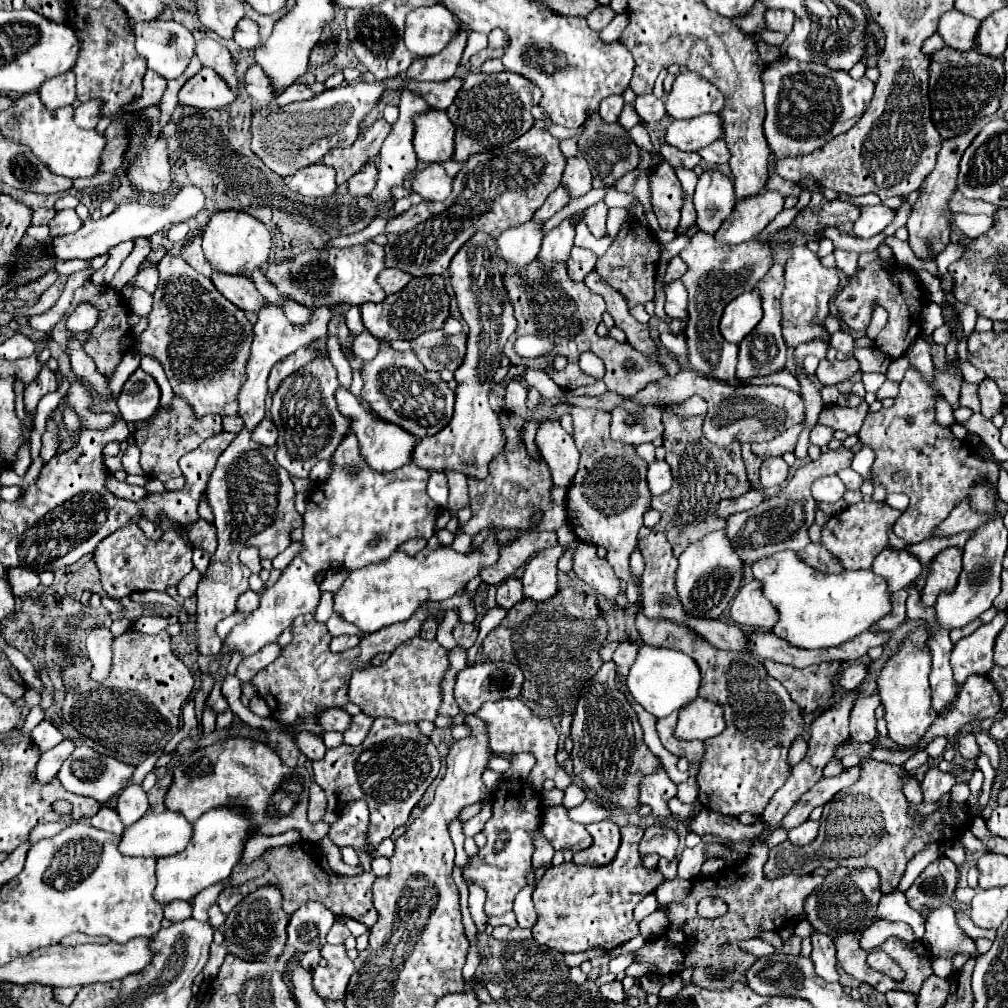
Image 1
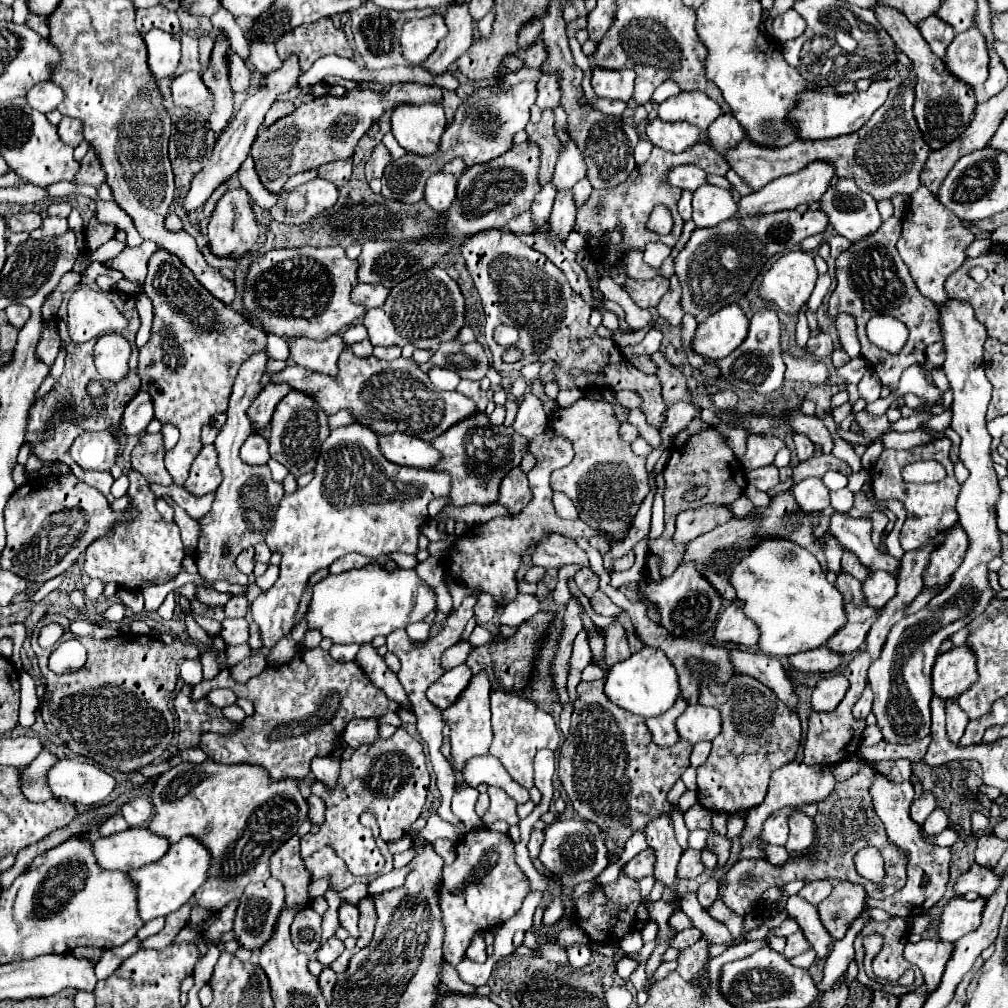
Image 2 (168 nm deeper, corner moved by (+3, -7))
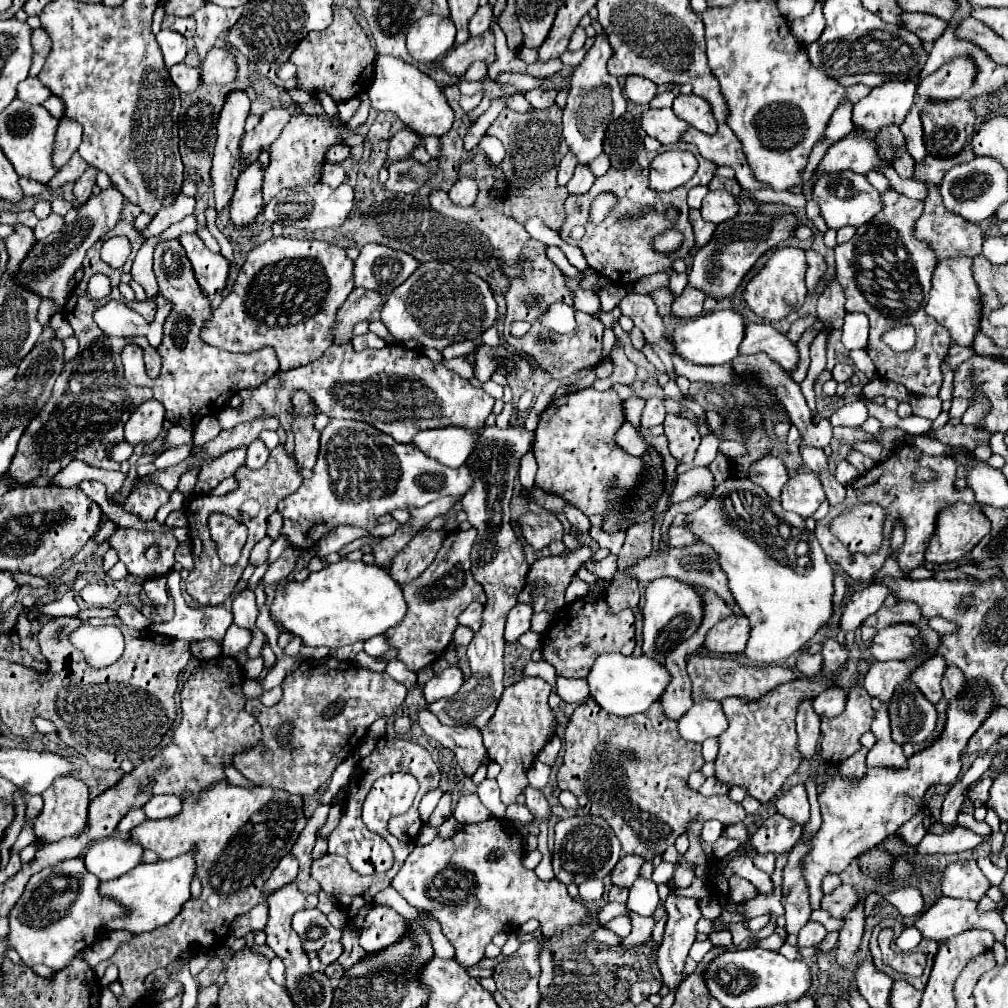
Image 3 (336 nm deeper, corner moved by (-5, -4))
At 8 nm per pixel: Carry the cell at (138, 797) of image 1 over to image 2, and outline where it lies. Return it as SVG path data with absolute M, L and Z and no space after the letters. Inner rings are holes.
M131 799L129 803L125 803L121 807L121 815L129 823L129 827L143 825L149 819L151 811L153 811L153 807L151 807L149 799Z

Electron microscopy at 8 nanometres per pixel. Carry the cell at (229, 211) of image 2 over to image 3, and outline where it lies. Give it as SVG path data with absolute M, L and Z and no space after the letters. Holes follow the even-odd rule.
M253 160L245 170L241 170L237 178L237 188L231 198L231 218L235 224L251 224L255 216L263 208L263 196L261 196L261 186L263 186L263 166L259 160Z

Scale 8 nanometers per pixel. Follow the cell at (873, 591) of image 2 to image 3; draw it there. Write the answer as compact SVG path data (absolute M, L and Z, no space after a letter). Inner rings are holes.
M867 582L861 590L857 590L845 604L843 608L843 614L839 618L839 626L845 630L845 632L851 632L851 630L857 630L861 626L861 622L875 614L883 600L889 596L889 590L883 586L883 584L873 584L873 582Z

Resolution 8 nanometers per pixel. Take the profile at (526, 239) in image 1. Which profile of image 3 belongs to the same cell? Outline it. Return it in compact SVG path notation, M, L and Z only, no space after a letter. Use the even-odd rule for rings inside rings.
M569 152L569 154L561 160L561 164L559 164L559 176L557 176L557 184L559 184L559 186L565 186L565 184L567 184L567 180L573 176L575 166L577 166L577 158L575 158L573 152Z

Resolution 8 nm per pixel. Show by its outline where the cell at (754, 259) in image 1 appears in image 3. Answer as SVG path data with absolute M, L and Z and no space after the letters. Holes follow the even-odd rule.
M739 214L723 224L717 226L713 240L699 248L693 256L693 268L689 274L689 284L693 288L703 290L707 296L713 298L725 298L733 296L735 288L743 280L743 276L751 270L751 266L763 256L767 250L781 244L781 240L787 240L789 234L793 234L795 226L799 224L799 218L795 216L781 216L773 218L769 214Z

